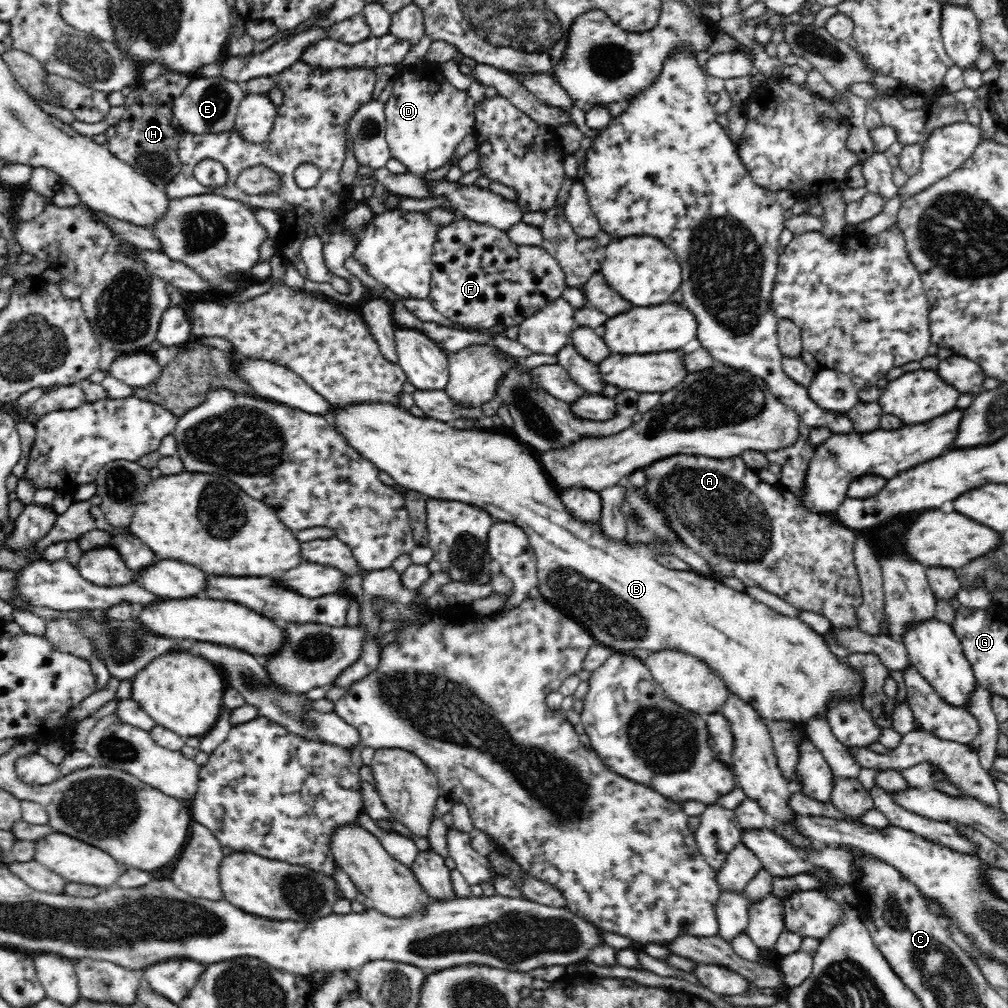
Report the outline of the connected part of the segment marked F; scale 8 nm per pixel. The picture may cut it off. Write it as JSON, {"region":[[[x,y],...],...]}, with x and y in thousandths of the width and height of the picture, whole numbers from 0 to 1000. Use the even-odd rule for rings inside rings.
{"region":[[[459,215],[435,227],[429,265],[428,287],[424,297],[433,309],[448,320],[471,327],[516,323],[520,317],[558,295],[563,285],[561,270],[542,248],[534,244],[511,242],[507,230]]]}

